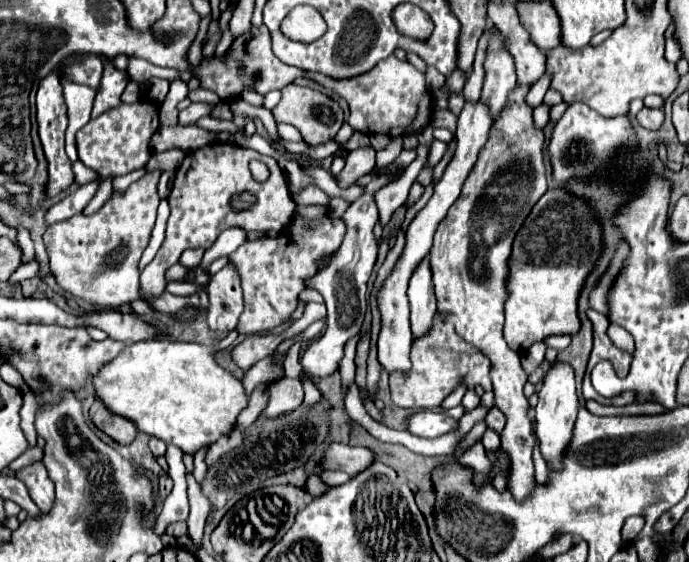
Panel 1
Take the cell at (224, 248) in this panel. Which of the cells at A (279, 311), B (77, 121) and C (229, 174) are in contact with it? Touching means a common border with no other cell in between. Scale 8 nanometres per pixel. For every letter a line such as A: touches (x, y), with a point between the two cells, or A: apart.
A: touches (236, 248)
B: apart
C: touches (223, 231)

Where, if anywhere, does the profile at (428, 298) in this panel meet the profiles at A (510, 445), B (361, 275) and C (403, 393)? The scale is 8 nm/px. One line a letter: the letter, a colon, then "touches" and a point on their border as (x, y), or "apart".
A: touches (432, 284)
B: apart
C: touches (428, 332)

